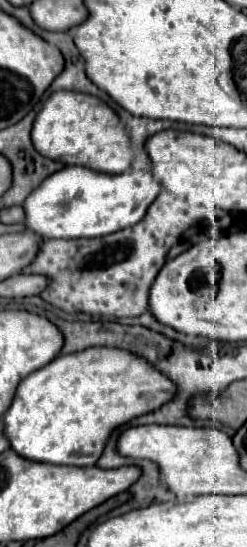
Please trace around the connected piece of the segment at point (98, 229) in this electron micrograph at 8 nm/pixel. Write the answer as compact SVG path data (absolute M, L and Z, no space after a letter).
M64 166L58 174L46 178L22 204L26 210L26 228L48 240L106 236L138 224L160 190L160 182L148 170L98 174L96 170L86 170L86 166Z

